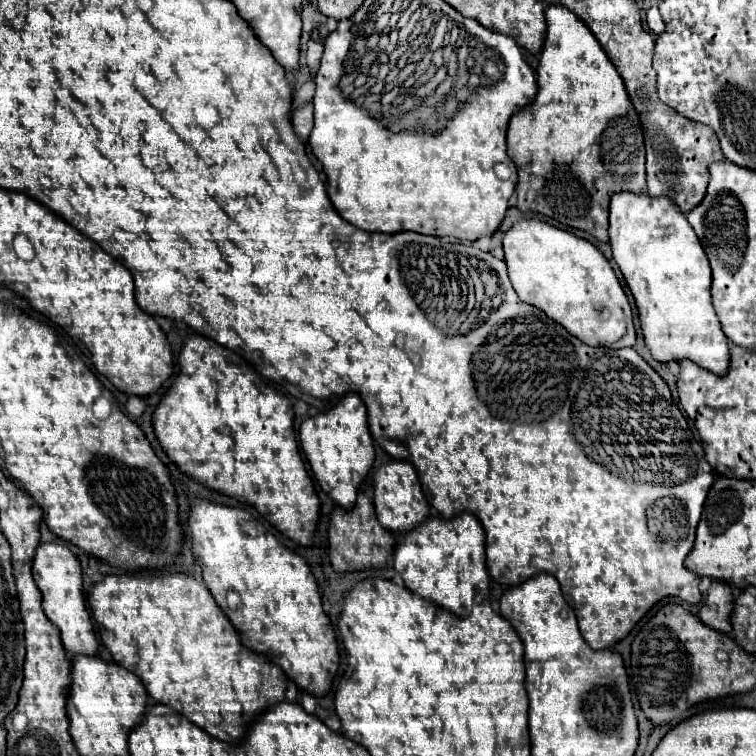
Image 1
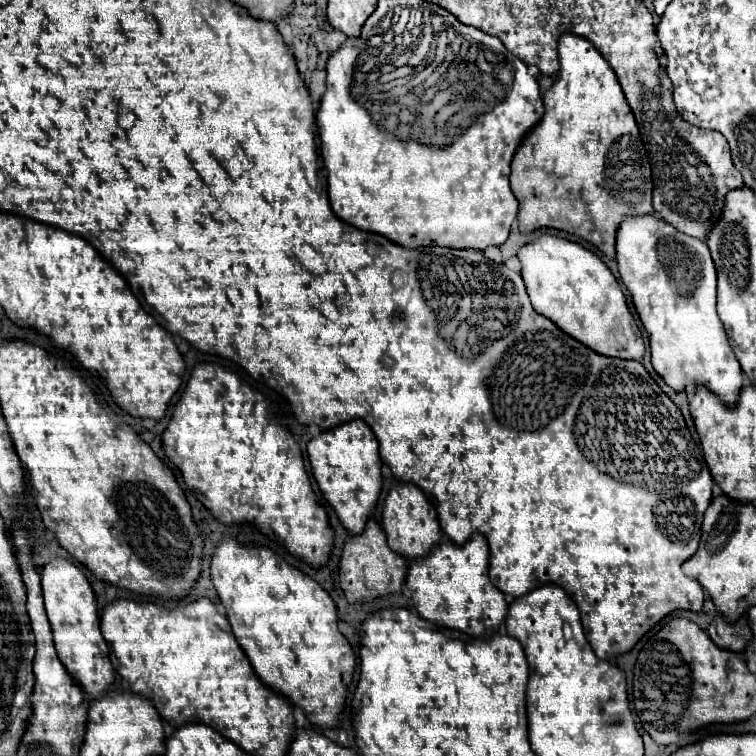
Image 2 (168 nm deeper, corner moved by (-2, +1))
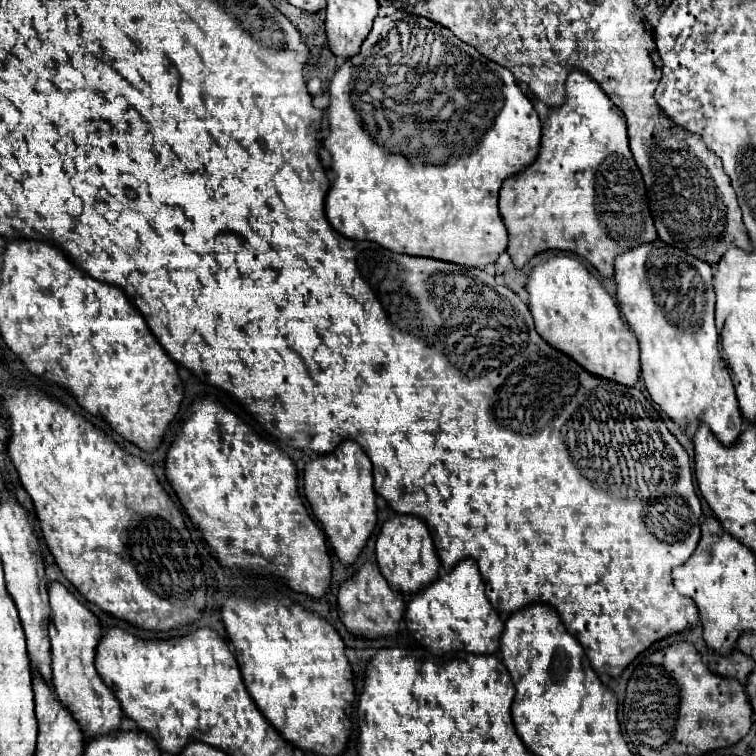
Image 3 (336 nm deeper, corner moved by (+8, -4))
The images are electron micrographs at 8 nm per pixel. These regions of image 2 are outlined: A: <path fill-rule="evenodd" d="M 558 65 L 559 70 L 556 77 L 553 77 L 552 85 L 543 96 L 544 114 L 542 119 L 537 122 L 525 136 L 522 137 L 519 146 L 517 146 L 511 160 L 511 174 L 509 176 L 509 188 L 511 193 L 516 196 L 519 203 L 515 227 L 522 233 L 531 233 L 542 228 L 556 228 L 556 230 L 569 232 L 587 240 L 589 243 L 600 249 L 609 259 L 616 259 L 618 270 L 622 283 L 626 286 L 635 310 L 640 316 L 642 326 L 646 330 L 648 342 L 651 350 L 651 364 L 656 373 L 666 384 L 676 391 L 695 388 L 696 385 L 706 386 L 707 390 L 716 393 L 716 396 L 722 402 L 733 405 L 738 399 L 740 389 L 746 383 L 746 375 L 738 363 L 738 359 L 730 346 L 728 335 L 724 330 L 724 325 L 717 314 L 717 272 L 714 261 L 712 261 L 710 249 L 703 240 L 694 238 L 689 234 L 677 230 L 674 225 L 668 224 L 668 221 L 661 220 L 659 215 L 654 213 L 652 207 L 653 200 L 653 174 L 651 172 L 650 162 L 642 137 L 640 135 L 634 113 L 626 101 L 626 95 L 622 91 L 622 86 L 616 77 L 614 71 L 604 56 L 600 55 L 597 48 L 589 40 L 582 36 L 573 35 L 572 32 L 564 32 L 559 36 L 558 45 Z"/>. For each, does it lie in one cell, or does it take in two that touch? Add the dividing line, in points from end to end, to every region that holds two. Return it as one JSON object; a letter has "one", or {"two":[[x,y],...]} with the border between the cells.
{"A":{"two":[[653,213],[626,215],[619,222],[614,239],[615,257]]}}

